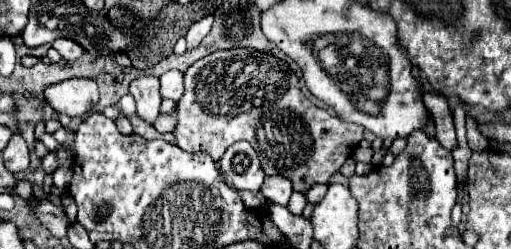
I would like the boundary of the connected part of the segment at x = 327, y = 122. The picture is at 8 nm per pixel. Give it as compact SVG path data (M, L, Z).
M251 48L213 52L187 68L185 94L179 102L175 102L175 120L177 126L173 136L177 146L181 146L185 152L207 152L217 162L233 142L247 140L257 150L265 174L281 174L289 178L297 192L307 192L317 182L327 184L363 138L361 126L331 118L327 110L305 98L305 94L299 90L295 72L283 60Z

